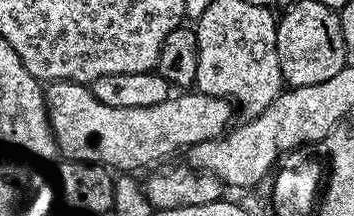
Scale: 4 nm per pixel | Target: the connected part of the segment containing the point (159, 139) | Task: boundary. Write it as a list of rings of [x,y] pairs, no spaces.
[[[71,80],[51,83],[45,89],[45,94],[50,128],[54,131],[54,143],[58,145],[59,153],[67,161],[100,164],[107,170],[119,168],[117,171],[122,174],[133,173],[135,171],[133,168],[149,169],[170,158],[165,156],[170,156],[181,148],[182,151],[189,150],[194,144],[225,137],[231,127],[230,119],[233,118],[234,112],[236,116],[235,105],[225,96],[209,96],[197,90],[186,90],[181,94],[171,95],[169,100],[160,102],[156,106],[136,106],[135,108],[108,106],[100,102],[100,98],[96,98],[87,85],[73,84]]]

